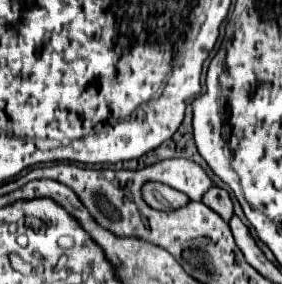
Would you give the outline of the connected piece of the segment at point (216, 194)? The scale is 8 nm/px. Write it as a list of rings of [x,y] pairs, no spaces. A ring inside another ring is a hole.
[[[213,185],[213,187],[203,195],[201,201],[203,201],[207,207],[211,207],[213,211],[217,211],[225,221],[231,219],[231,215],[233,215],[233,203],[231,203],[229,193],[227,193],[225,189]]]

